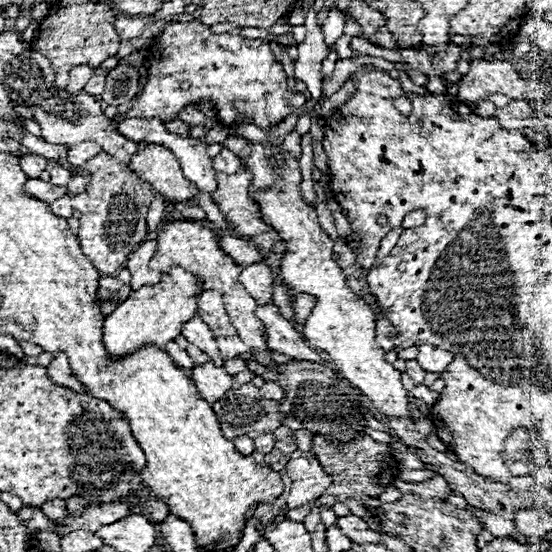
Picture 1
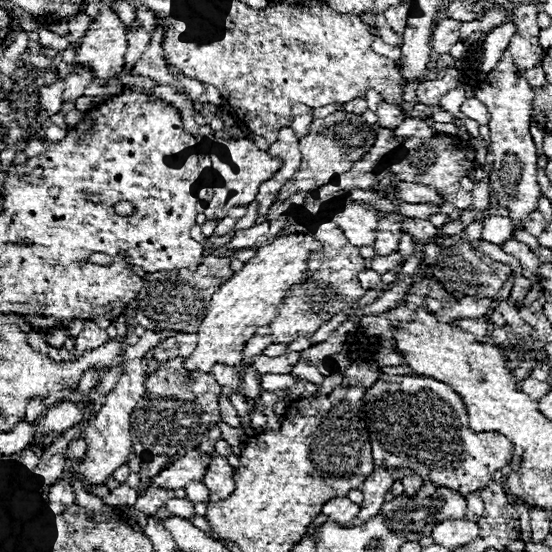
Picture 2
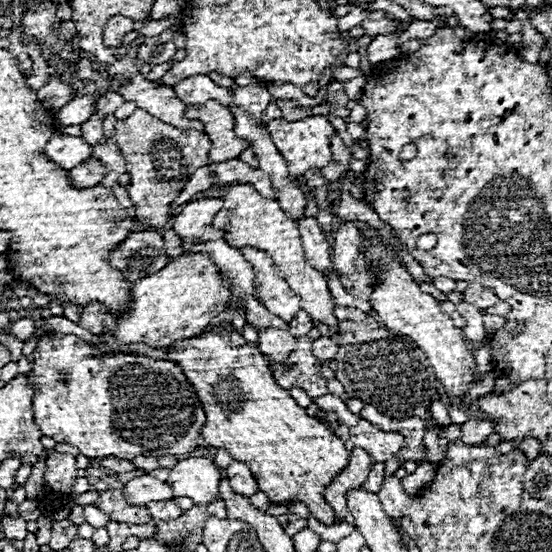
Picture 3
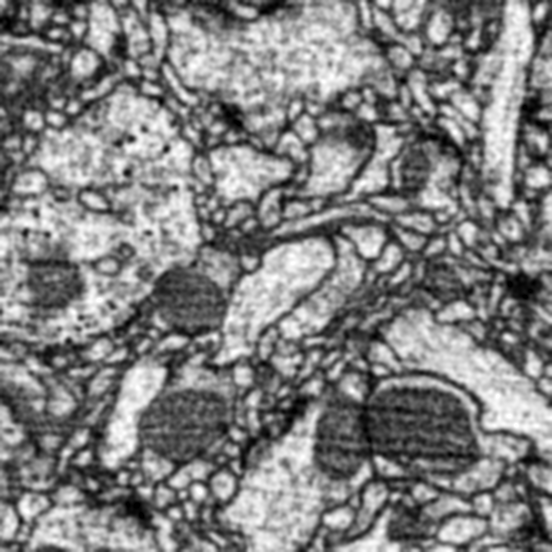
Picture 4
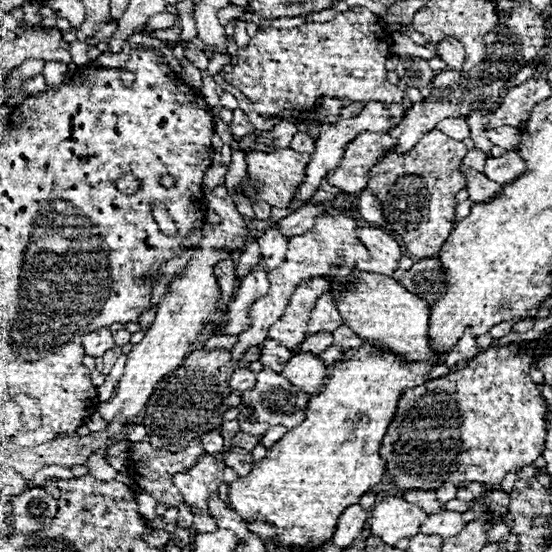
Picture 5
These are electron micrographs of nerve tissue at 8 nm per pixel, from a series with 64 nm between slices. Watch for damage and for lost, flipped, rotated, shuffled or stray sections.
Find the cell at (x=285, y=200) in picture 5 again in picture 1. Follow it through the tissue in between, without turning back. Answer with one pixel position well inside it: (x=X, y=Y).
(x=231, y=197)

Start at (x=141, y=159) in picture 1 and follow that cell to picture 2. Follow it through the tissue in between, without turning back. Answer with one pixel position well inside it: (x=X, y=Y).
(x=335, y=142)

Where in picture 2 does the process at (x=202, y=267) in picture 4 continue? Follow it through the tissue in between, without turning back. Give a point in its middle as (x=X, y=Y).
(x=173, y=300)

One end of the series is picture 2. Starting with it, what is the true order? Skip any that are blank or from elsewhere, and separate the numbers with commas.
2, 4, 3, 5, 1

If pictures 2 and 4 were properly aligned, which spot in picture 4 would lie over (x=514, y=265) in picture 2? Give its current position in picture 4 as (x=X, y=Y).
(x=500, y=273)

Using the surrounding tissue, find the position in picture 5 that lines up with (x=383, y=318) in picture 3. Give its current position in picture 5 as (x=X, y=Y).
(x=183, y=354)

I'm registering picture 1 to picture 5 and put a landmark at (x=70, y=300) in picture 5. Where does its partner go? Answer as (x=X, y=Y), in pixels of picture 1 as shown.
(x=462, y=315)

